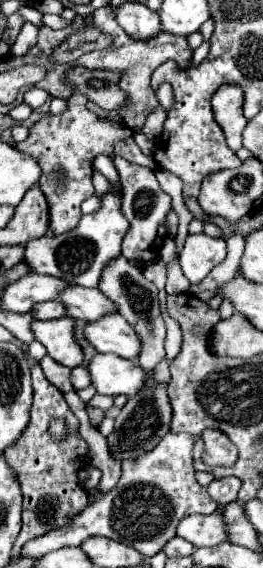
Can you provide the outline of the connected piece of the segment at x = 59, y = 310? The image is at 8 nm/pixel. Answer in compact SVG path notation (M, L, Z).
M46 301L32 307L32 315L36 317L48 317L48 319L60 319L66 315L66 307L60 301Z

